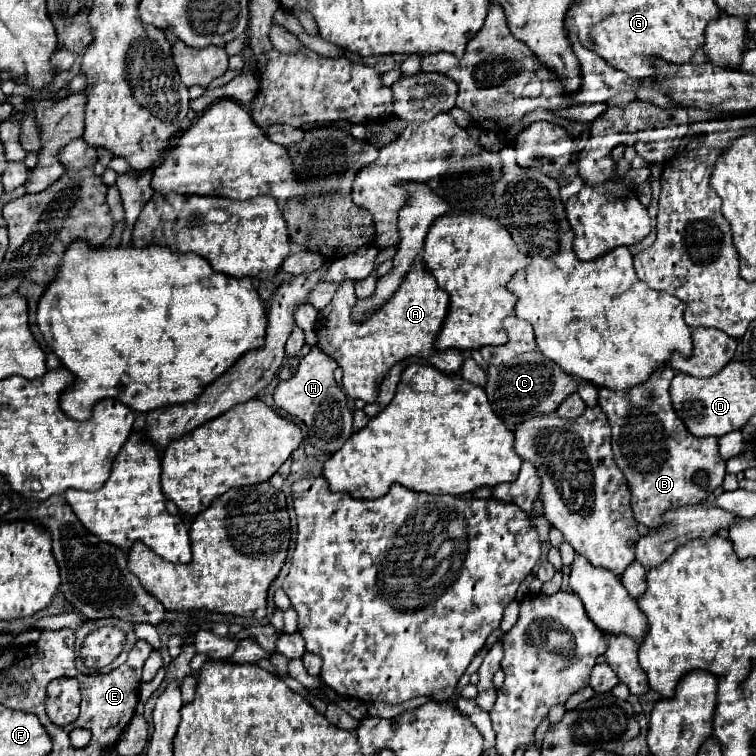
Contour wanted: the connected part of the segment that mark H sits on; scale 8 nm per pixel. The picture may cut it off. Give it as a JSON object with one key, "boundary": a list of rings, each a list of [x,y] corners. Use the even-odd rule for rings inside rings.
{"boundary":[[[311,348],[311,352],[301,358],[297,374],[289,380],[279,382],[273,392],[275,404],[287,414],[305,422],[307,440],[311,442],[311,446],[319,448],[325,454],[339,450],[343,442],[347,442],[347,438],[353,434],[353,410],[347,406],[347,394],[333,378],[335,368],[337,362],[331,356],[327,356],[319,348]]]}

